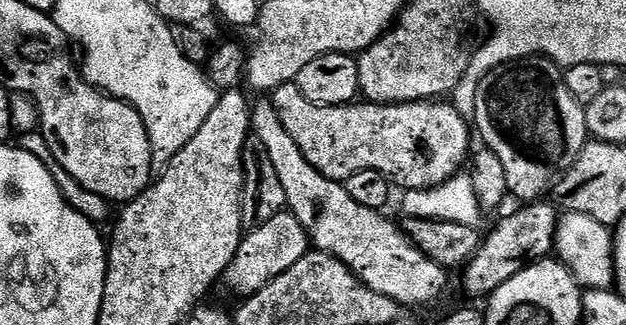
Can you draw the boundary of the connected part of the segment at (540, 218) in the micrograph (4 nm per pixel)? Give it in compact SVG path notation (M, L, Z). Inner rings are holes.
M527 202L525 205L519 206L516 213L502 215L499 218L499 223L490 232L485 232L482 244L478 246L478 251L464 268L466 291L472 298L485 300L496 288L504 285L504 281L508 281L508 277L516 277L516 273L523 271L529 263L537 263L538 260L547 258L554 251L554 234L558 228L560 211L553 202L550 202L551 204L546 202Z

